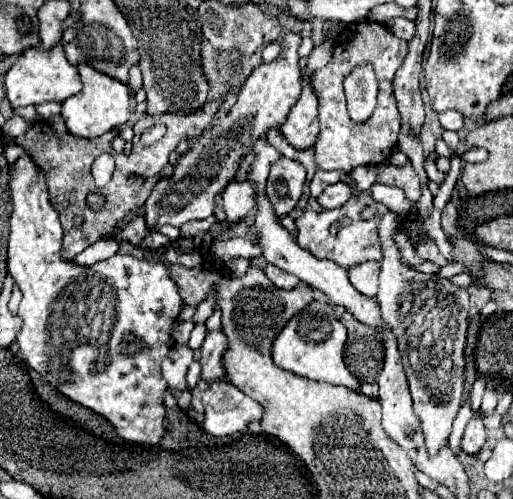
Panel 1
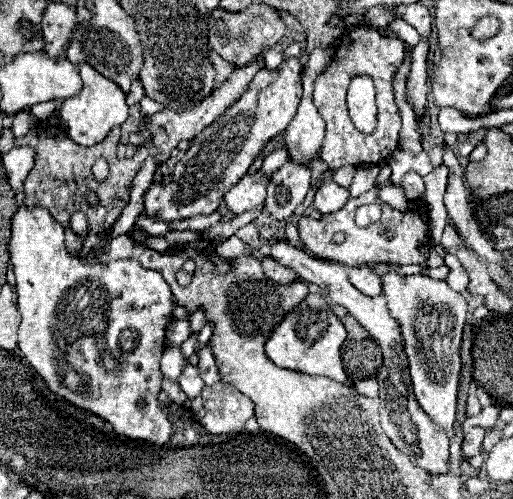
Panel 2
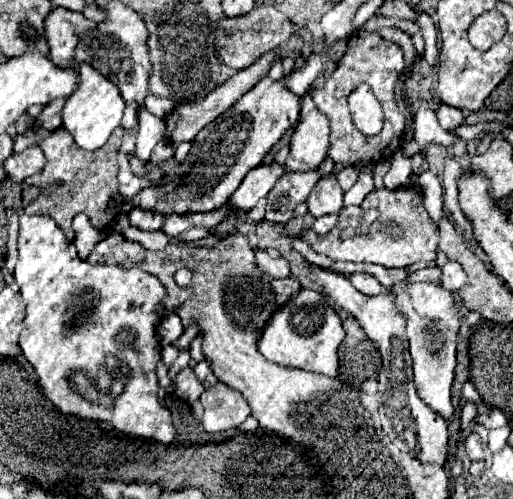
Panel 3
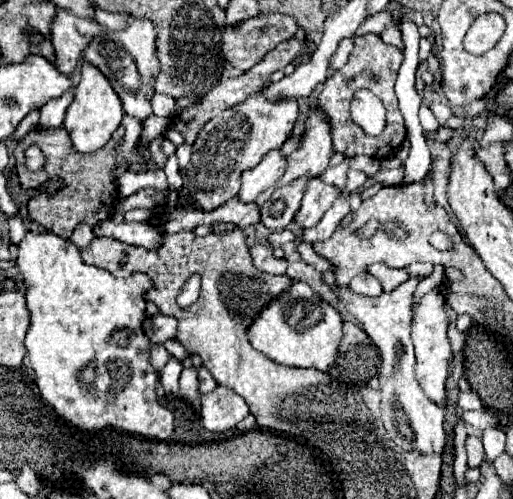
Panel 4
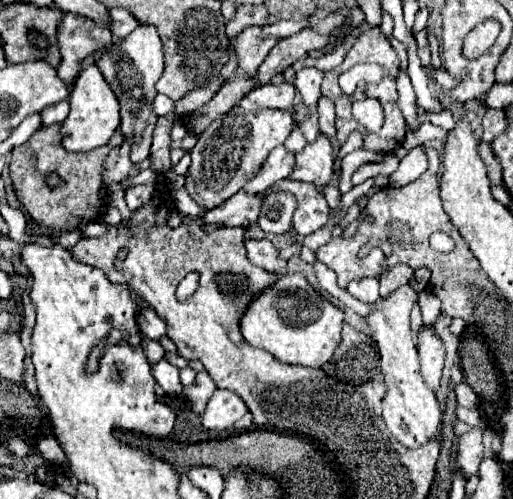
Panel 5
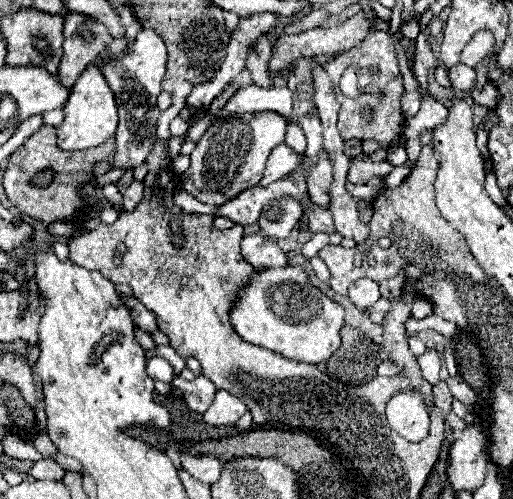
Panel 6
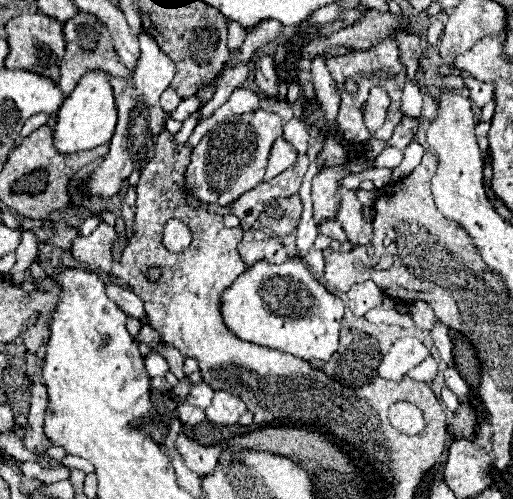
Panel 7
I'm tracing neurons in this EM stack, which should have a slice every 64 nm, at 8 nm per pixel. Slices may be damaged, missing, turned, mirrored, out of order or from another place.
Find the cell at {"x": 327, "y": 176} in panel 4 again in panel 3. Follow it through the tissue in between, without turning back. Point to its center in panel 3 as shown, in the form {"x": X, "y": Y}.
{"x": 292, "y": 189}

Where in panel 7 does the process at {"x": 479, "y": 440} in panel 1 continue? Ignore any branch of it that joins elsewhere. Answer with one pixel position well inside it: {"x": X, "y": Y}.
{"x": 467, "y": 472}

